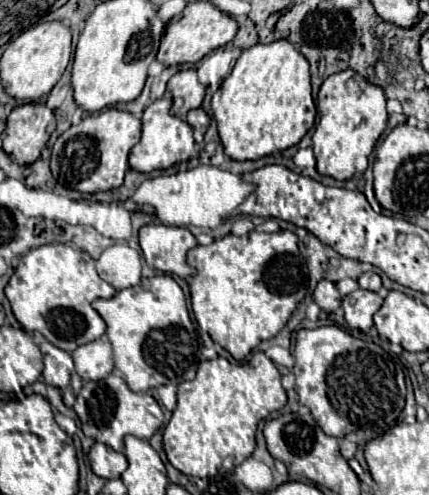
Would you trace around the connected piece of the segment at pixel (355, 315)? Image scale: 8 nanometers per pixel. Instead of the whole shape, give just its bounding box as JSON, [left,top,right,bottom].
[342,290,382,332]

